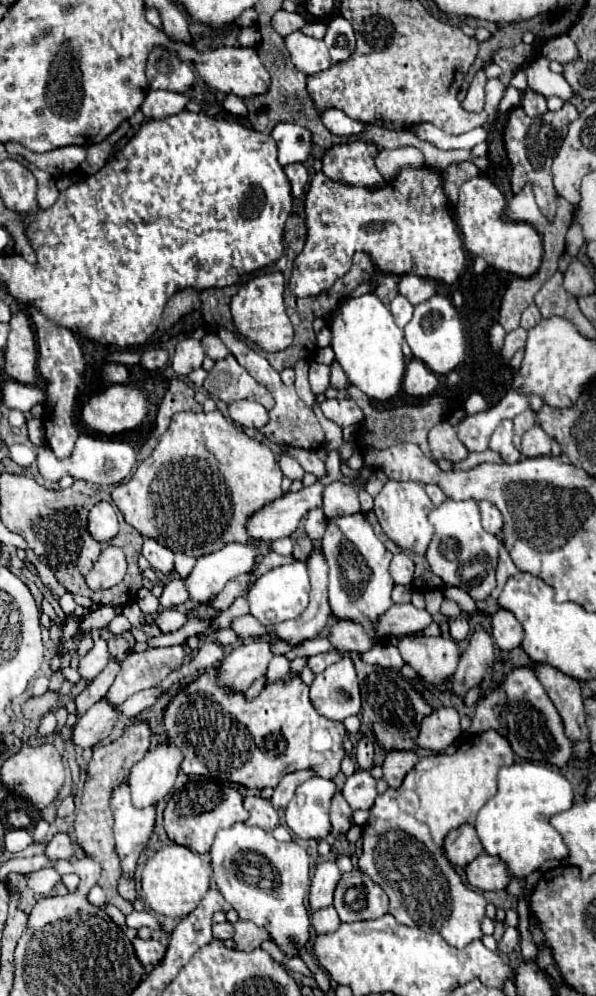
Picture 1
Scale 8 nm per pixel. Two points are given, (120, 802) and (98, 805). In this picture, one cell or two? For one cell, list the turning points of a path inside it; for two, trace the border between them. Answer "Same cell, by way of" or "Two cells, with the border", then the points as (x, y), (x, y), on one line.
Two cells, with the border (128, 783), (119, 785), (113, 791), (110, 802), (114, 815), (113, 829), (116, 850), (120, 859), (120, 870), (122, 871), (118, 883)

